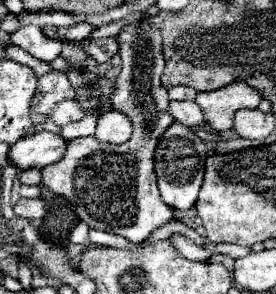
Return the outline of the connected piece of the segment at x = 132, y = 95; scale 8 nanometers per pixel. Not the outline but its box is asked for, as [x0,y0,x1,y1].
[42,22,176,242]

